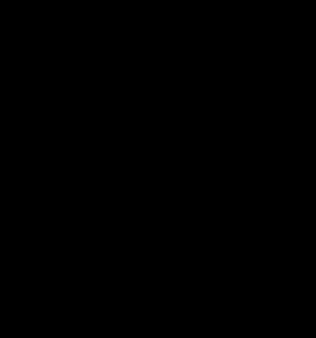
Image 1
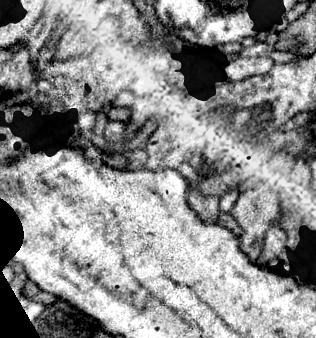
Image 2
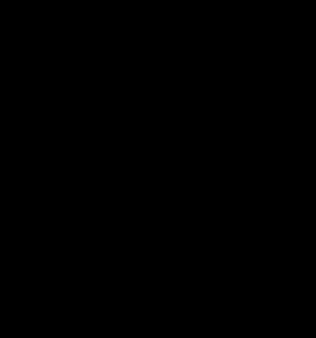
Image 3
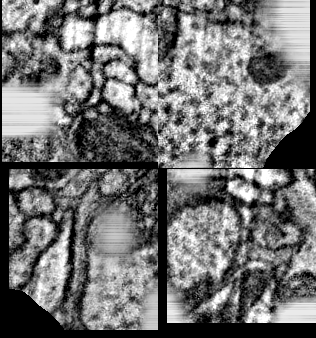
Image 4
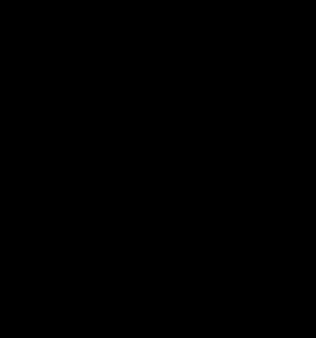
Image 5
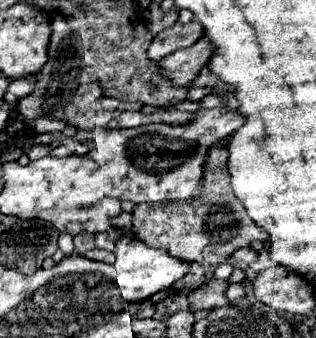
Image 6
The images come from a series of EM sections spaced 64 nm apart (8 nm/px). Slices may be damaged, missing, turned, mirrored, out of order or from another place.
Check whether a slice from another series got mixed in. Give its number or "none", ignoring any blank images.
4

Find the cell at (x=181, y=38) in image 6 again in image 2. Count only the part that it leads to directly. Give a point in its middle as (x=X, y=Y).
(x=274, y=241)

